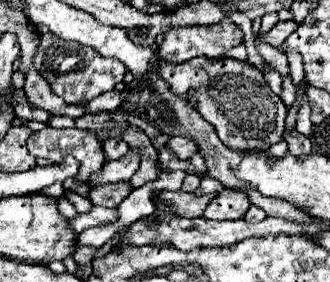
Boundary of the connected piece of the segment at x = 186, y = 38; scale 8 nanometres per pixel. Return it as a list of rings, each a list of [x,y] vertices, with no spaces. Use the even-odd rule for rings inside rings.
[[[229,19],[205,27],[179,27],[177,31],[175,39],[169,39],[167,33],[163,45],[159,47],[163,61],[187,63],[199,55],[219,57],[223,51],[243,43],[241,29]]]

